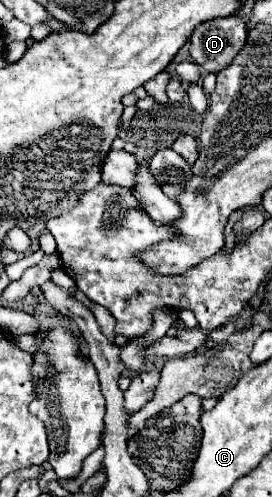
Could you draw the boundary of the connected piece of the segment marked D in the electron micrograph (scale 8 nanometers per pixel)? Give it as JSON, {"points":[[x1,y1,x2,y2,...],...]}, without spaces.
{"points":[[227,16,203,22,189,40,193,62,207,72,221,72,247,42,247,26,241,16]]}

